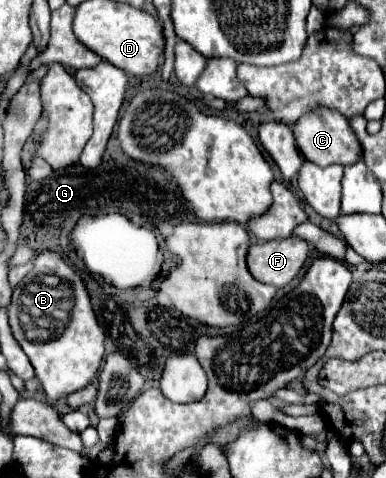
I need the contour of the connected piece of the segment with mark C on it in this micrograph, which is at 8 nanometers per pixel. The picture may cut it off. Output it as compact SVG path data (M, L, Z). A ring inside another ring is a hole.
M326 107L312 109L312 111L304 113L292 125L292 131L294 131L296 145L302 151L302 155L308 161L312 161L320 167L326 167L326 165L332 165L332 163L348 165L348 163L354 163L356 159L362 157L360 145L356 143L356 135L352 135L352 131L348 127L348 119L344 115L340 115L338 111L332 111L332 109L326 109Z

